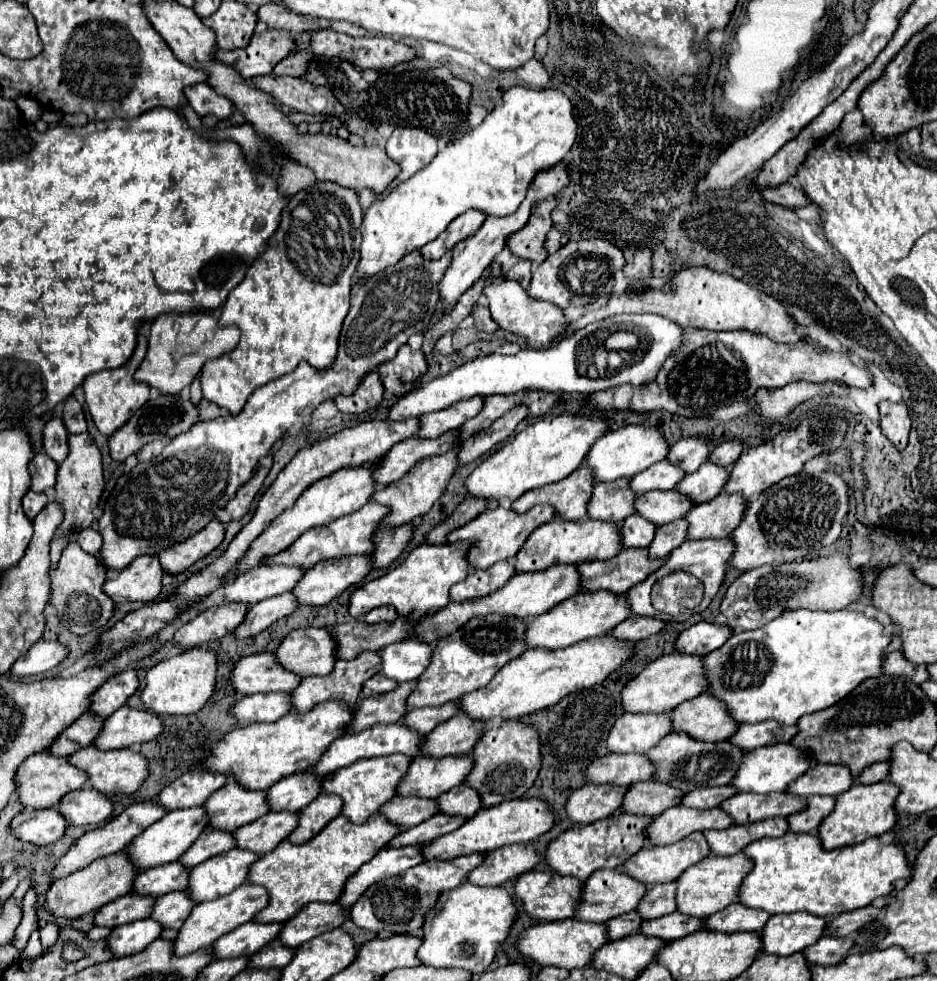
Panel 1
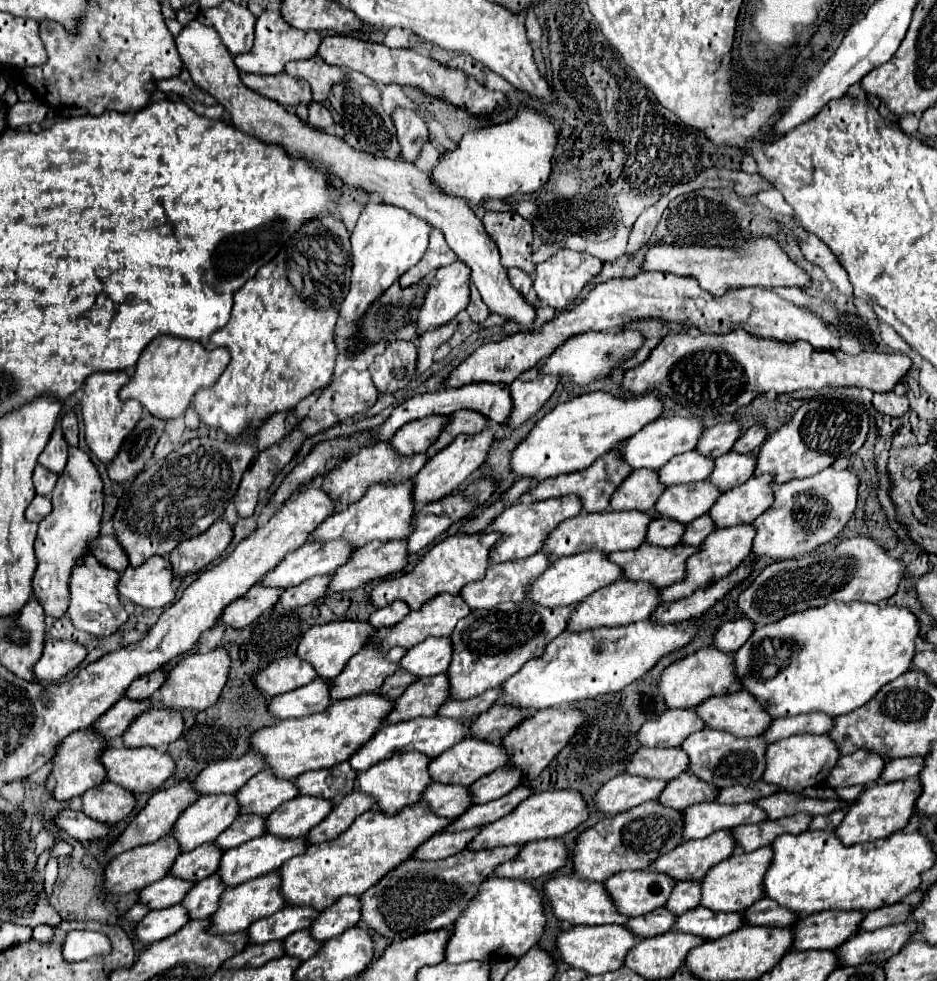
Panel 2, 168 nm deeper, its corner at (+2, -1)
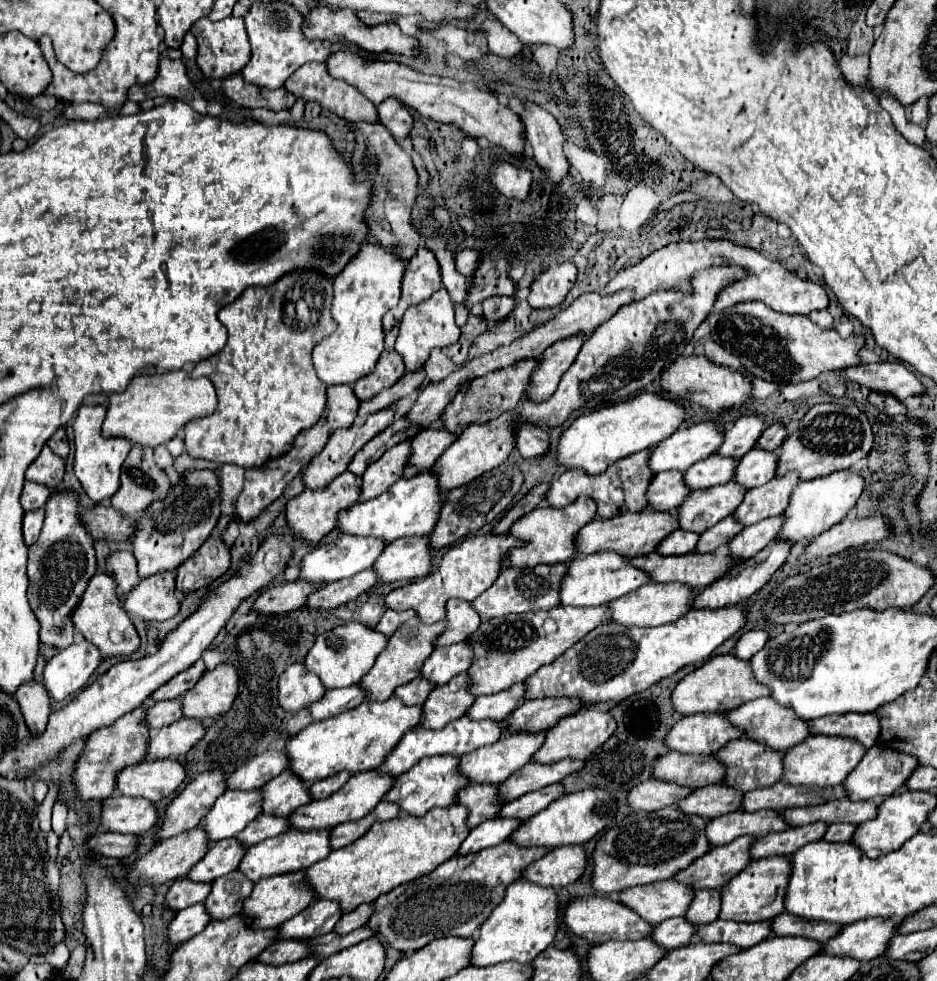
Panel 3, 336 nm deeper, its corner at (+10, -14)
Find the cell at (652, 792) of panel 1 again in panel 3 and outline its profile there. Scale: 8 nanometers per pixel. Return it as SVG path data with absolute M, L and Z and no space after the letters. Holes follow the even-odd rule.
M706 785L688 795L684 801L680 801L680 807L684 809L684 813L714 819L718 815L740 811L742 795L744 795L742 791L730 785Z

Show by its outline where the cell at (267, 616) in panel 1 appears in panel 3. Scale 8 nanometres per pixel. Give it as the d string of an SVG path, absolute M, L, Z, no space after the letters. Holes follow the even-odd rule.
M374 567L360 571L354 577L346 577L334 583L326 583L324 587L320 587L316 593L312 593L308 597L306 607L310 609L334 609L338 605L344 605L352 599L356 599L358 595L366 593L368 589L372 589L378 583L376 579L376 571Z

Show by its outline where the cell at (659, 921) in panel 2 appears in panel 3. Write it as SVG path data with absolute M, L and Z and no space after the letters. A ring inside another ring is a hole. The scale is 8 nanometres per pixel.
M674 917L674 919L666 919L660 925L656 925L656 929L652 933L652 939L660 947L672 951L672 949L678 949L682 945L690 945L696 931L698 931L698 927L694 923L690 923L688 919Z

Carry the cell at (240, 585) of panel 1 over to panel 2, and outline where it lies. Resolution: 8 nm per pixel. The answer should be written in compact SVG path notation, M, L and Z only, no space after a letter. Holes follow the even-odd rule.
M306 542L298 550L288 552L284 560L274 570L264 574L258 584L280 590L298 586L308 578L332 574L352 552L354 548L344 542Z

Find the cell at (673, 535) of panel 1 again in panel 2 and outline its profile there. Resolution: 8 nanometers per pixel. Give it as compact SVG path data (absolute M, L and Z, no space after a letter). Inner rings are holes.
M700 516L694 522L686 524L686 534L682 534L682 542L684 546L700 546L702 540L714 530L714 522L710 520L710 516Z

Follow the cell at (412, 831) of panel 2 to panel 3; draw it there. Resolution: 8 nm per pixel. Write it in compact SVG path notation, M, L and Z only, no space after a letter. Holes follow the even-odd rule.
M434 807L422 817L400 813L392 821L374 823L370 831L348 847L332 851L326 859L306 869L306 881L318 899L340 901L342 911L354 911L362 903L372 903L380 895L392 891L402 883L410 883L440 863L456 857L458 847L470 833L466 823L466 807Z

